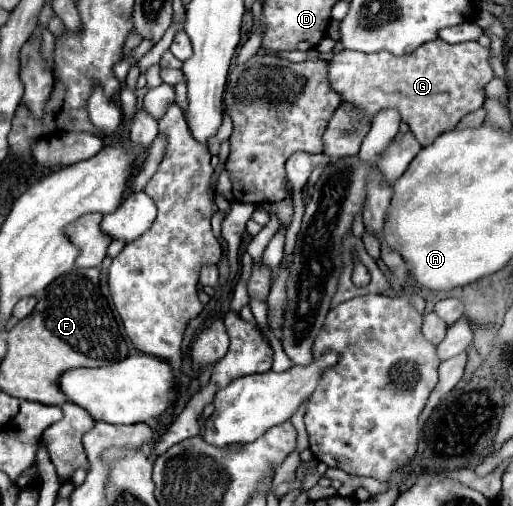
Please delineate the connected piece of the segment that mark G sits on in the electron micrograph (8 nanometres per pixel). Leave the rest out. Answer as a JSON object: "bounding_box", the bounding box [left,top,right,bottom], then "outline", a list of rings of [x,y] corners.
{"bounding_box":[329,39,493,147],"outline":[[[441,39],[429,41],[427,45],[421,45],[417,51],[409,55],[393,55],[389,51],[379,53],[361,53],[361,51],[339,51],[329,61],[329,83],[335,93],[341,95],[341,103],[349,103],[355,109],[359,109],[369,121],[383,111],[383,109],[397,109],[401,115],[401,121],[405,121],[411,127],[411,133],[417,137],[417,141],[427,147],[439,133],[453,129],[467,113],[477,111],[483,107],[485,97],[483,89],[493,79],[493,69],[489,63],[489,47],[481,47],[477,41],[467,43],[445,43]]]}

